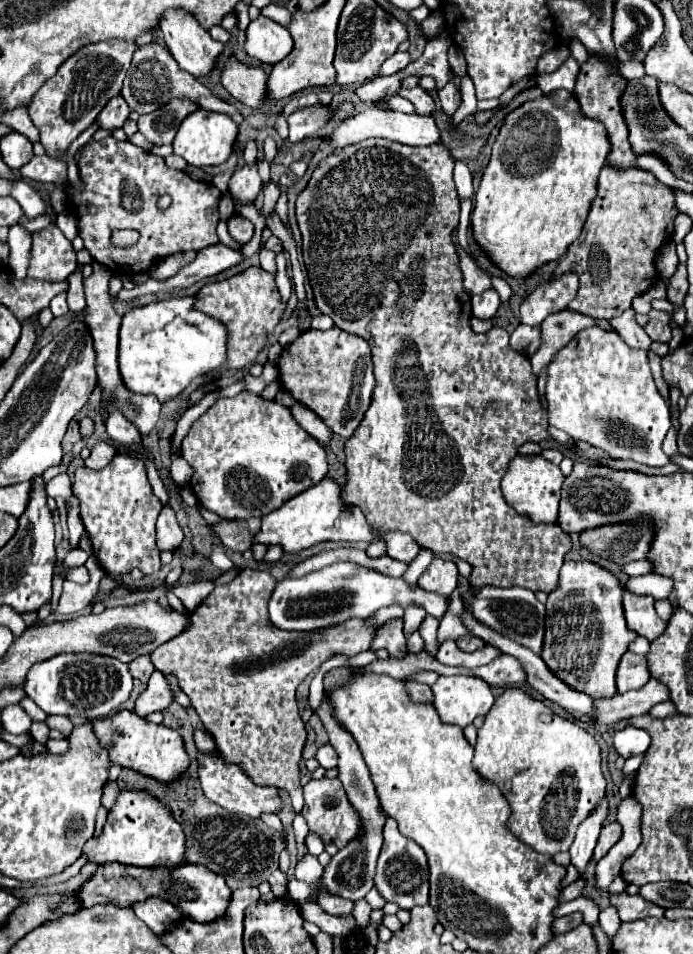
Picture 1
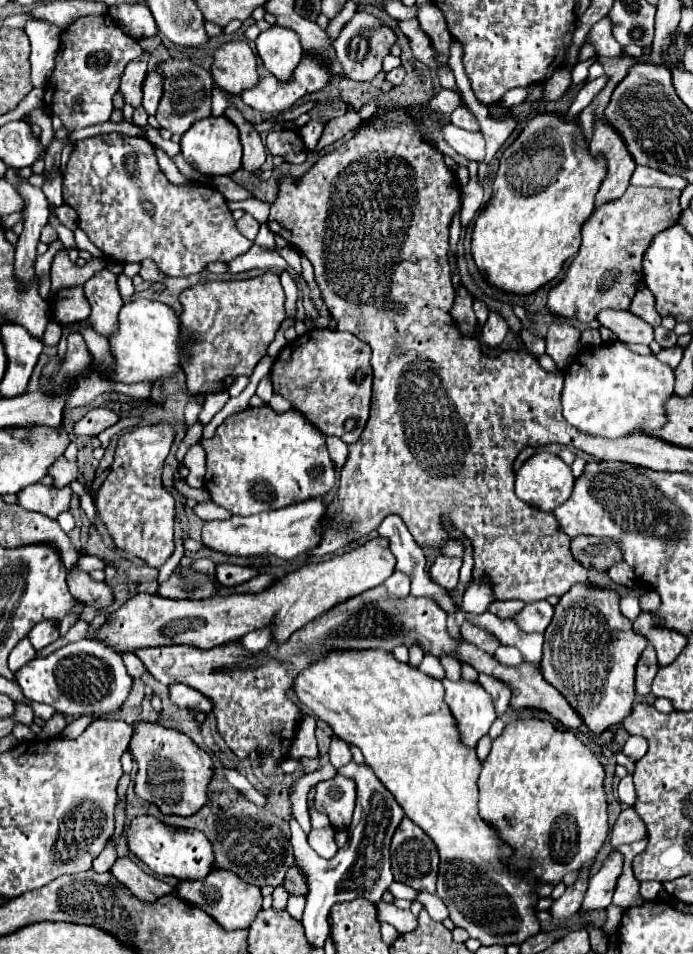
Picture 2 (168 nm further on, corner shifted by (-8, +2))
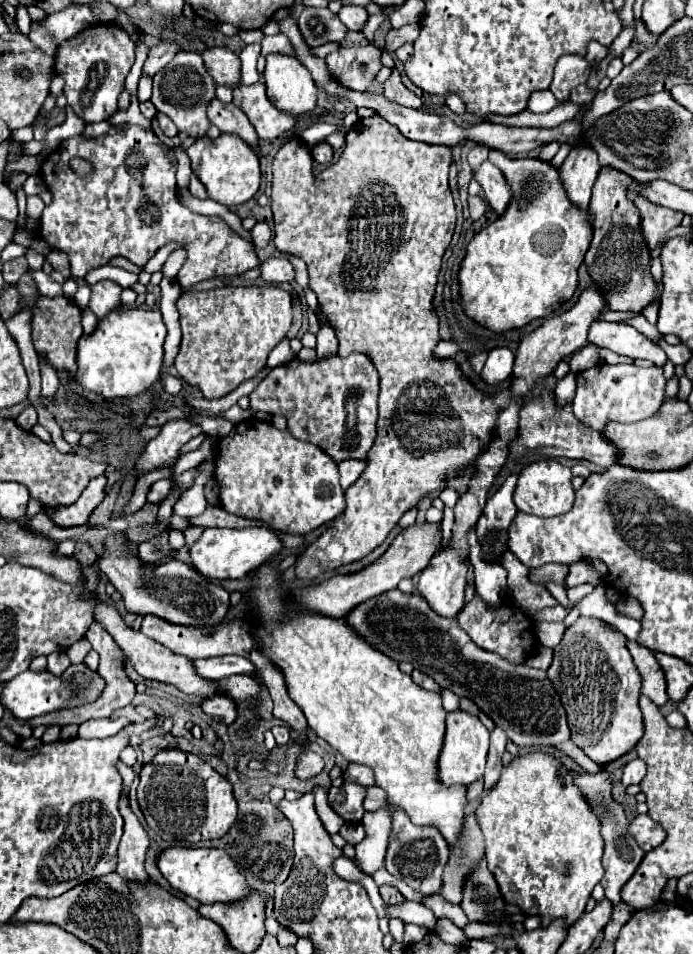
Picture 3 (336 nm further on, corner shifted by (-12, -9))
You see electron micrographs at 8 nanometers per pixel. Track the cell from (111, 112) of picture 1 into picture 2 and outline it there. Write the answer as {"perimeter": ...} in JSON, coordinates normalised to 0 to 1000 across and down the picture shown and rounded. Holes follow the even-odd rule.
{"perimeter":[[[208,53],[205,60],[199,60],[199,64],[188,64],[188,68],[179,74],[176,87],[173,87],[173,95],[179,100],[179,106],[188,108],[190,112],[199,112],[202,104],[205,104],[205,85],[214,77],[214,62],[216,56]]]}

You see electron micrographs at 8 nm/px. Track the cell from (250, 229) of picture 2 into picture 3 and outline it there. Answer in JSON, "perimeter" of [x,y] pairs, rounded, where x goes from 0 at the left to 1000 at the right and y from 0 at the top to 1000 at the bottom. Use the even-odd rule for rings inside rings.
{"perimeter":[[[372,233],[372,235],[361,241],[361,245],[364,245],[364,256],[367,256],[369,260],[384,260],[387,252],[392,249],[392,243],[390,243],[387,235],[381,235],[381,233]]]}

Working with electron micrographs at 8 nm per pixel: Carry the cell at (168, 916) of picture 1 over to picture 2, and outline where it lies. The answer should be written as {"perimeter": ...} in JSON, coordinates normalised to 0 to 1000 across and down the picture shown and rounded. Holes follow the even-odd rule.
{"perimeter":[[[170,898],[159,913],[173,926],[179,926],[205,944],[225,944],[225,942],[248,936],[248,932],[251,932],[240,923],[205,913],[185,898]]]}

